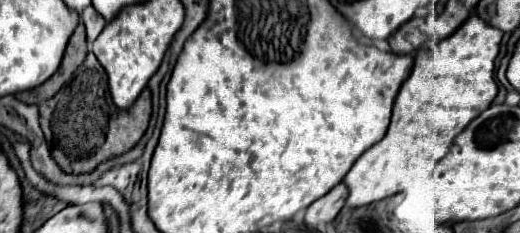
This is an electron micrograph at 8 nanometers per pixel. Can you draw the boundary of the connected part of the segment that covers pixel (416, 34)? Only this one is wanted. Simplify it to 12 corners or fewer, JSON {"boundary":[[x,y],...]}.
{"boundary":[[422,20],[406,22],[390,36],[392,52],[412,54],[422,44]]}

